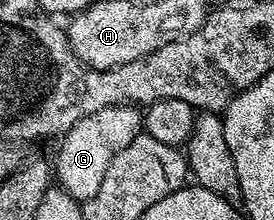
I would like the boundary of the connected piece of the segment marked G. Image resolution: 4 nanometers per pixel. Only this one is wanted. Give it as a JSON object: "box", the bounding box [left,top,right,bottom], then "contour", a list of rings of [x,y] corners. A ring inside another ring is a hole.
{"box":[53,104,143,204],"contour":[[[131,104],[110,106],[99,114],[85,116],[85,120],[79,120],[62,135],[59,155],[53,161],[53,174],[70,198],[82,204],[97,196],[97,188],[101,188],[101,180],[105,180],[109,164],[113,164],[113,156],[129,148],[129,144],[133,144],[143,130],[143,114],[135,110],[138,109]]]}

